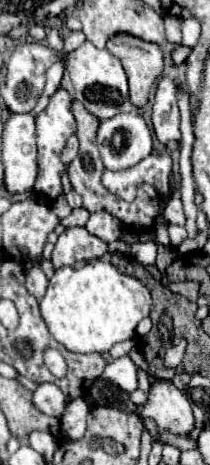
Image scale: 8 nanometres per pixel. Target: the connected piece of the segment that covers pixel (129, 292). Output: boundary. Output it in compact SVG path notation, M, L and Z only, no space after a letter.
M91 259L79 269L57 269L45 297L37 299L37 303L41 305L41 315L49 333L65 345L67 351L105 353L115 343L135 337L137 323L149 315L151 293L139 279L117 271L109 261Z

